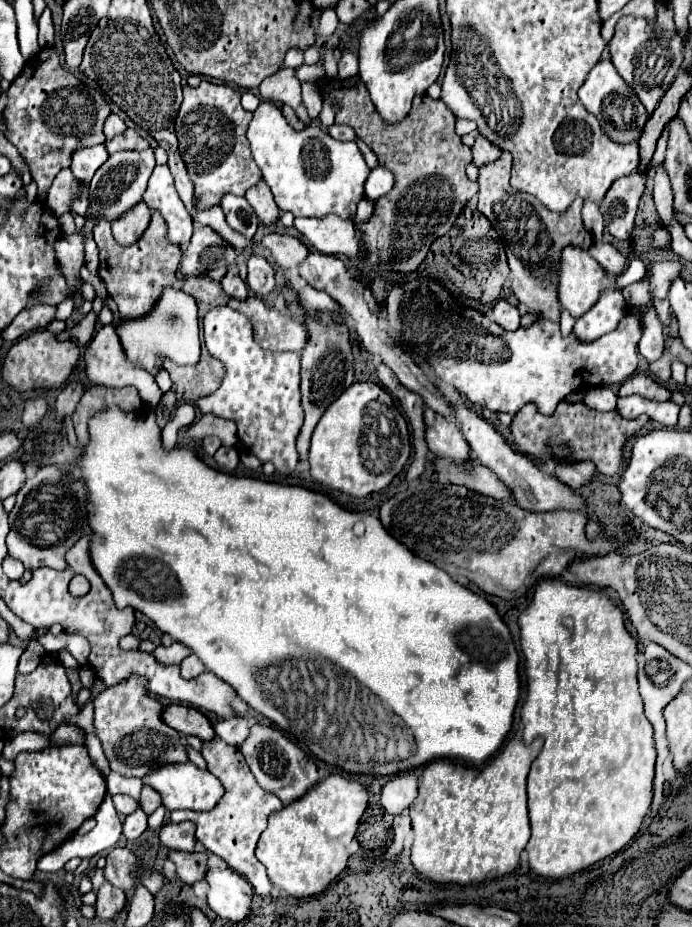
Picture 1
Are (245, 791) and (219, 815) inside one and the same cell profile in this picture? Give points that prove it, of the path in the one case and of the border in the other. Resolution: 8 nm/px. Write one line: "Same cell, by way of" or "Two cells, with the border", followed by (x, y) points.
Same cell, by way of (233, 802)

